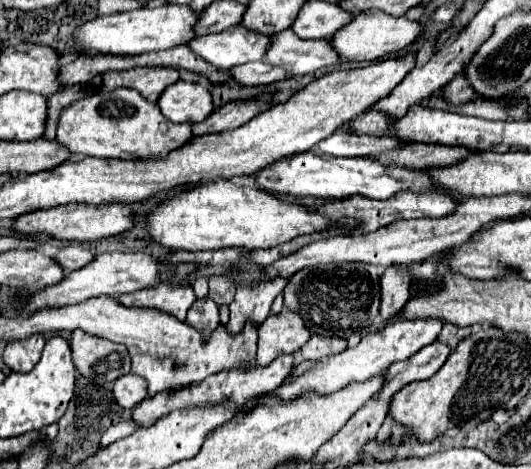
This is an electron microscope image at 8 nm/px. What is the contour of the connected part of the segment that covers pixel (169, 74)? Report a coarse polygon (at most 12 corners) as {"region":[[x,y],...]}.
{"region":[[131,68],[105,72],[101,86],[135,88],[157,102],[177,80],[177,68]]}

